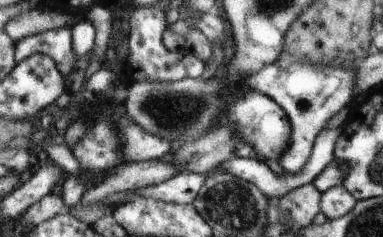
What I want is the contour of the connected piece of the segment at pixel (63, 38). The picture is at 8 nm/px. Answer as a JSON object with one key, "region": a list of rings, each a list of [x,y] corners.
{"region":[[[62,27],[27,37],[16,43],[16,63],[26,61],[32,55],[46,53],[52,55],[62,67],[64,75],[78,71],[78,57],[74,51],[74,28]]]}

